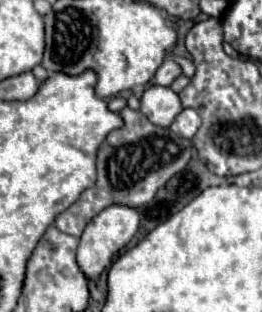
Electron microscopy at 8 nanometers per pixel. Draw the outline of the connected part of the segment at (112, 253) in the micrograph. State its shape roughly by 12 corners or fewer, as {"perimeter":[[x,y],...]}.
{"perimeter":[[125,205],[103,209],[83,231],[77,265],[99,279],[139,229]]}

